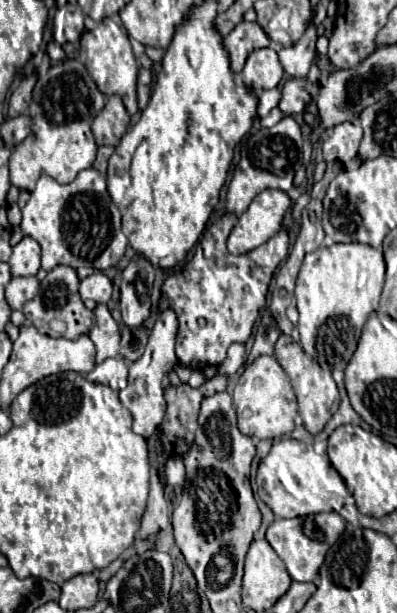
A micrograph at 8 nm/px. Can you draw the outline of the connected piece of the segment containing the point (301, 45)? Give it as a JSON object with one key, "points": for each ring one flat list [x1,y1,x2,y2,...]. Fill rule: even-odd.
{"points":[[310,23,308,29,304,31,304,35,300,37,300,41,296,41,292,47,278,49,280,63,290,77,306,77,308,75,308,69,310,69,314,53,316,53,316,39,318,39,316,27,314,27,314,23]]}

